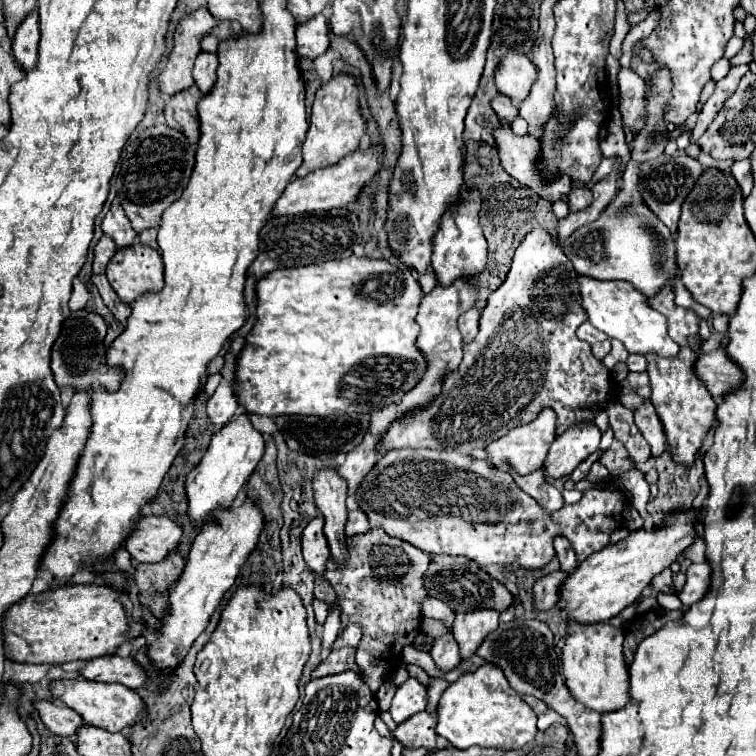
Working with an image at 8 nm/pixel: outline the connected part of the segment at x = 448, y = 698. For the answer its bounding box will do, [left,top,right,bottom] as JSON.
[437,663,537,751]

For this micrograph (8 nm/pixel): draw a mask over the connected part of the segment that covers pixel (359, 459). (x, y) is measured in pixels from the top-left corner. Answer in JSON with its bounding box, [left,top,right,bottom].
[337,433,379,495]

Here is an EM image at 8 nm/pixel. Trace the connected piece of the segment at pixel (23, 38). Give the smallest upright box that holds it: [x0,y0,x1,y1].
[13,11,39,71]

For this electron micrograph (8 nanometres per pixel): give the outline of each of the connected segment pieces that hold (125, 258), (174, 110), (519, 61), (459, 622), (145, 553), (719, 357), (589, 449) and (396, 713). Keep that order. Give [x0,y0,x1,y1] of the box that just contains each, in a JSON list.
[[107,245,163,305],[165,85,203,143],[495,53,539,103],[451,609,499,659],[125,515,181,563],[693,347,739,399],[545,421,601,477],[389,677,427,723]]

